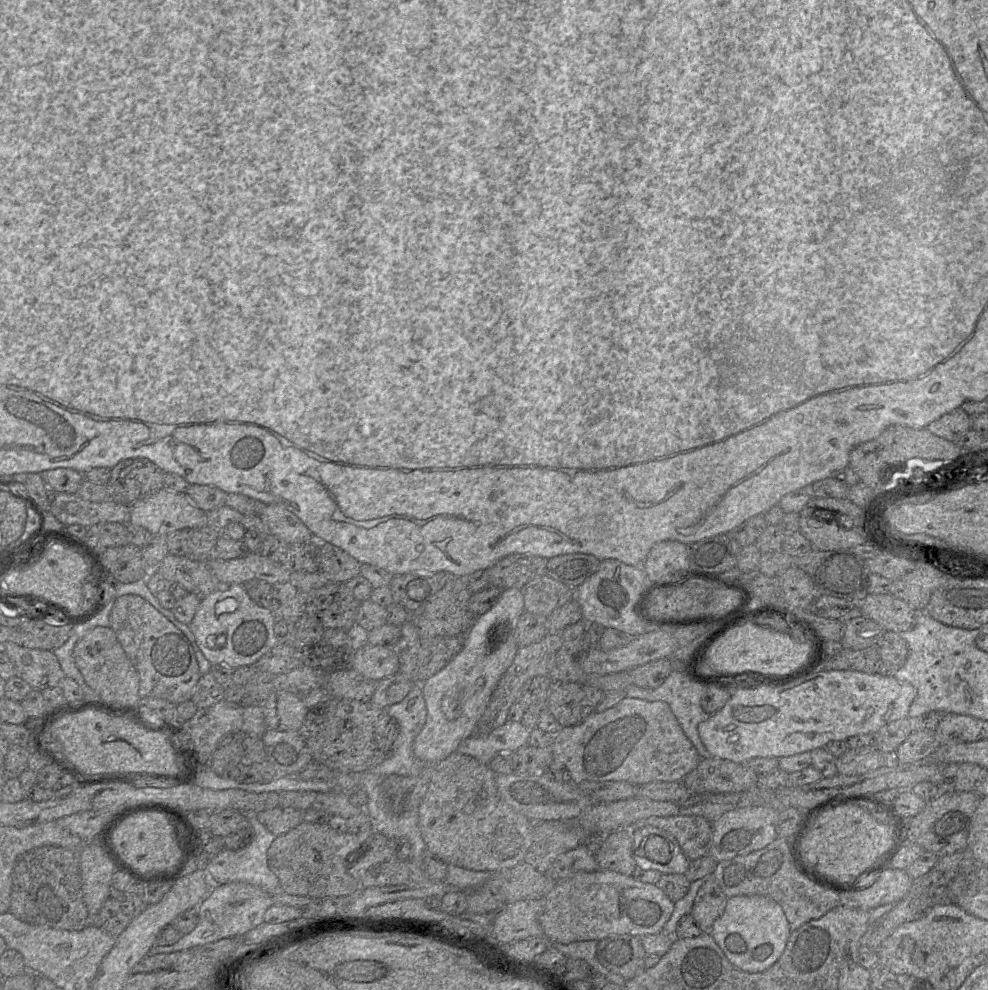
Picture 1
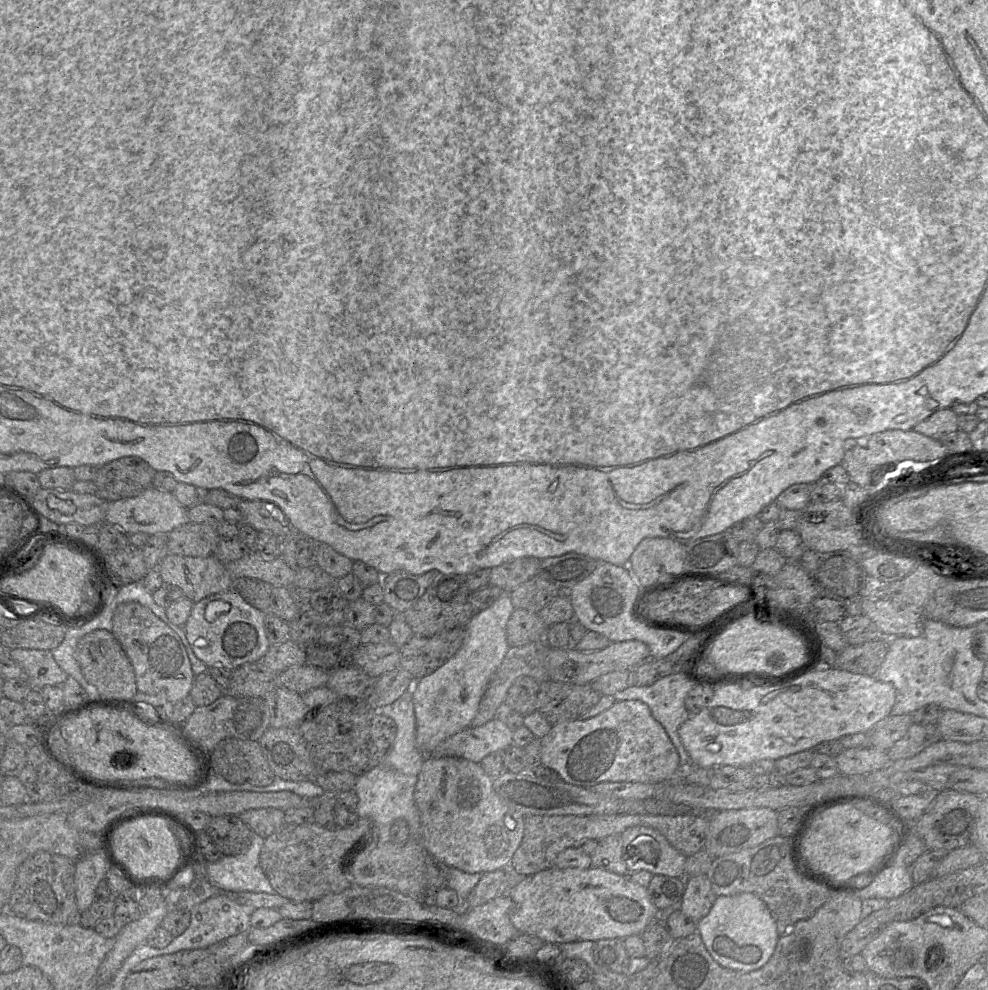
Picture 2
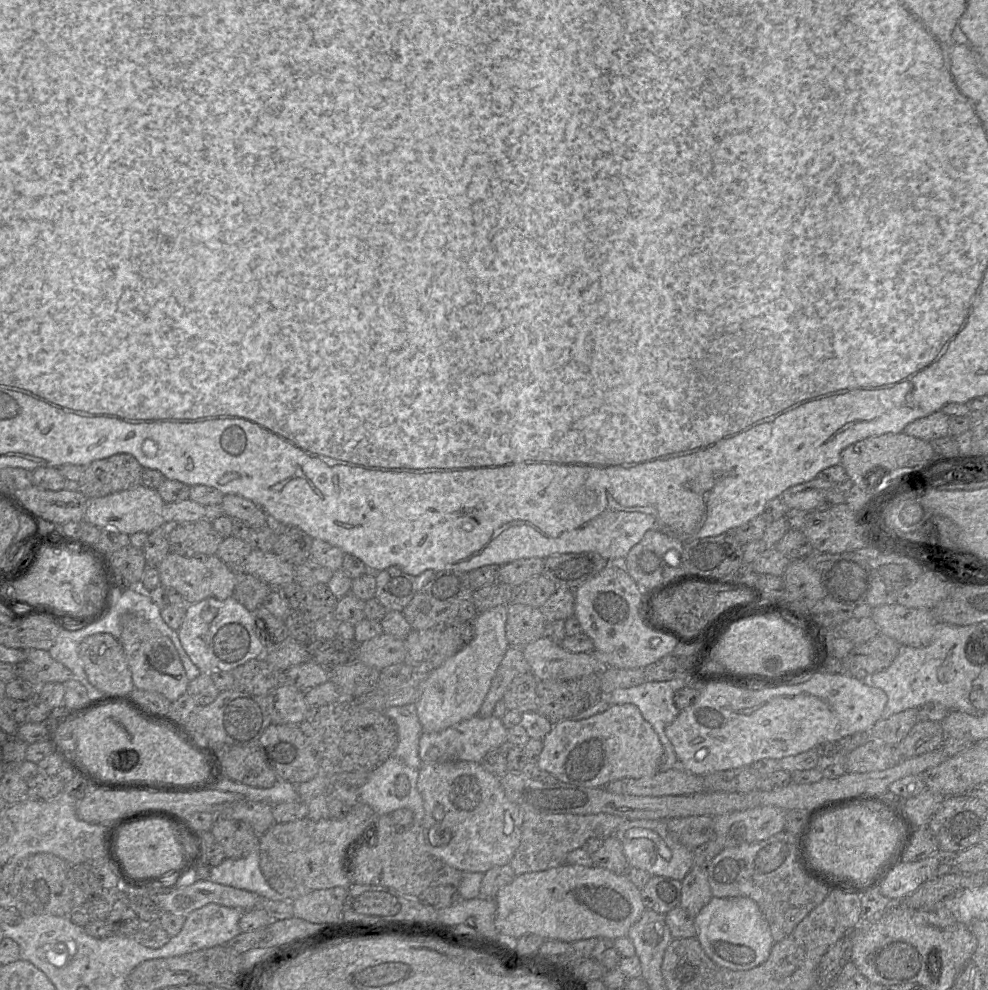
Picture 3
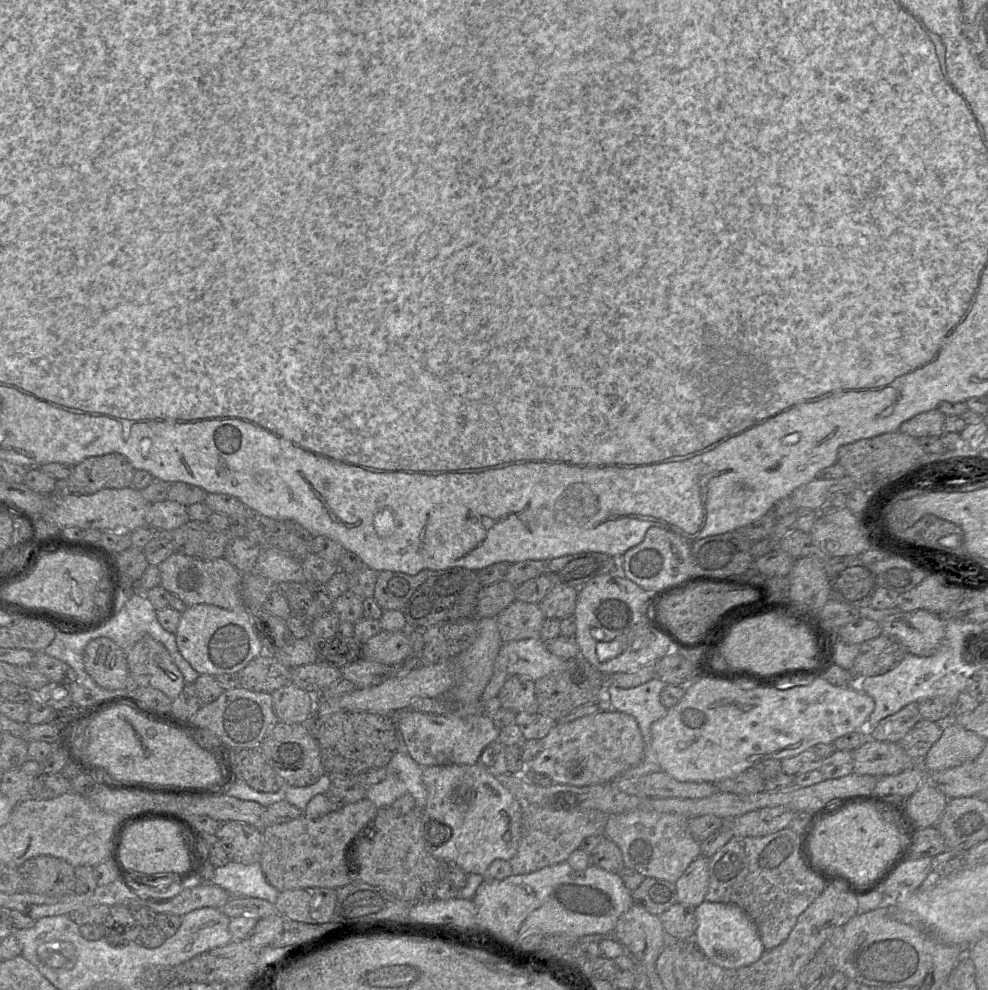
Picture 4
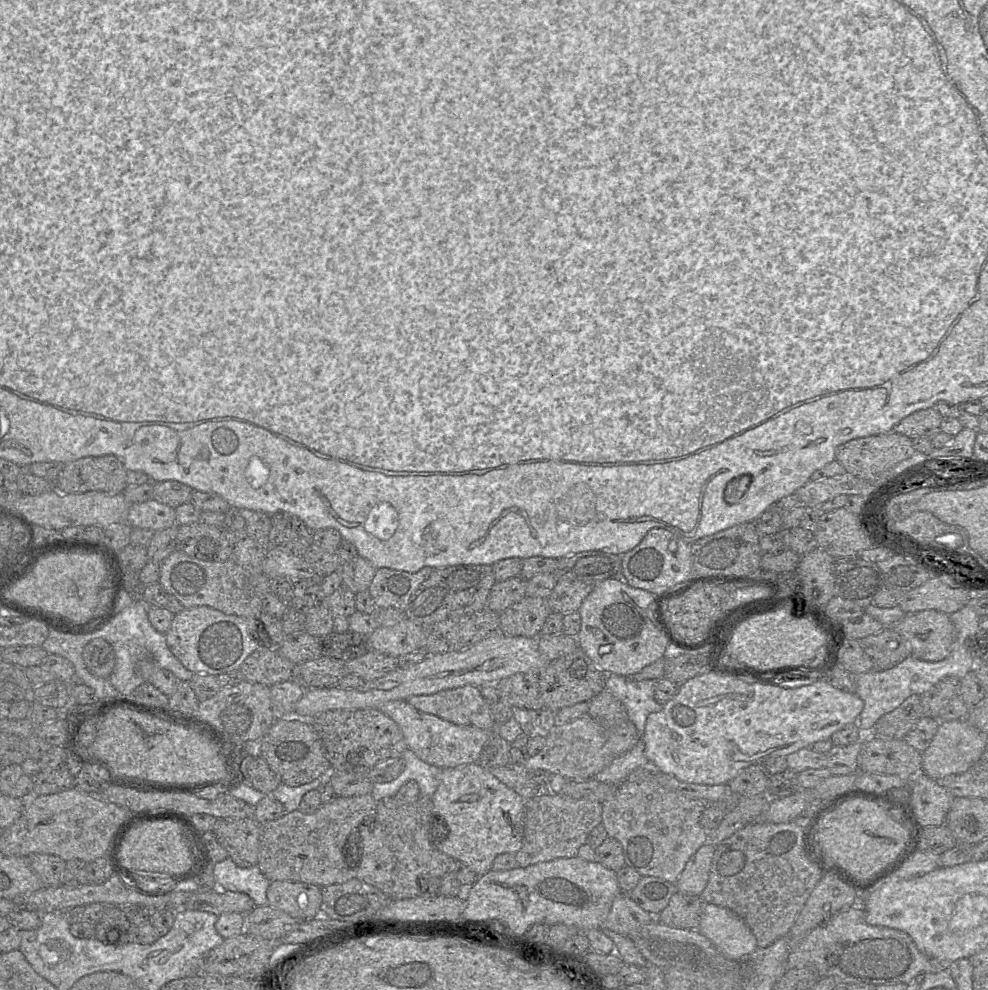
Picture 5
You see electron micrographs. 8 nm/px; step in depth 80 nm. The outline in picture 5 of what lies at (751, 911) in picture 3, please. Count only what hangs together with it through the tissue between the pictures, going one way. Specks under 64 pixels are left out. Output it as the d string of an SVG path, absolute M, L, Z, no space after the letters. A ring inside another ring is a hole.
M703 904L698 931L731 960L745 960L758 949L756 938L744 920L721 906Z

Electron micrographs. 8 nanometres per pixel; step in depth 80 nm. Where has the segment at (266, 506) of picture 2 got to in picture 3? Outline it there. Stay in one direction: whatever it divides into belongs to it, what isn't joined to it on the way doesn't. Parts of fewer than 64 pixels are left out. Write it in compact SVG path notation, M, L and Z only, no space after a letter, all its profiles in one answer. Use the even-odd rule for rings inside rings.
M224 495L221 507L224 514L233 520L241 520L250 528L269 524L270 518L265 511L251 500L239 495Z

